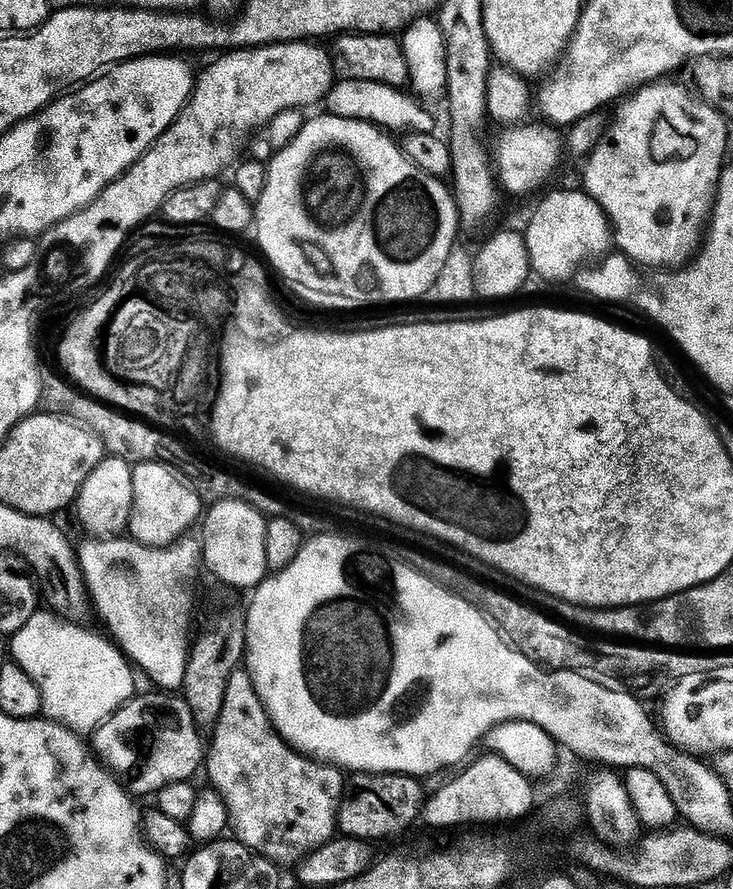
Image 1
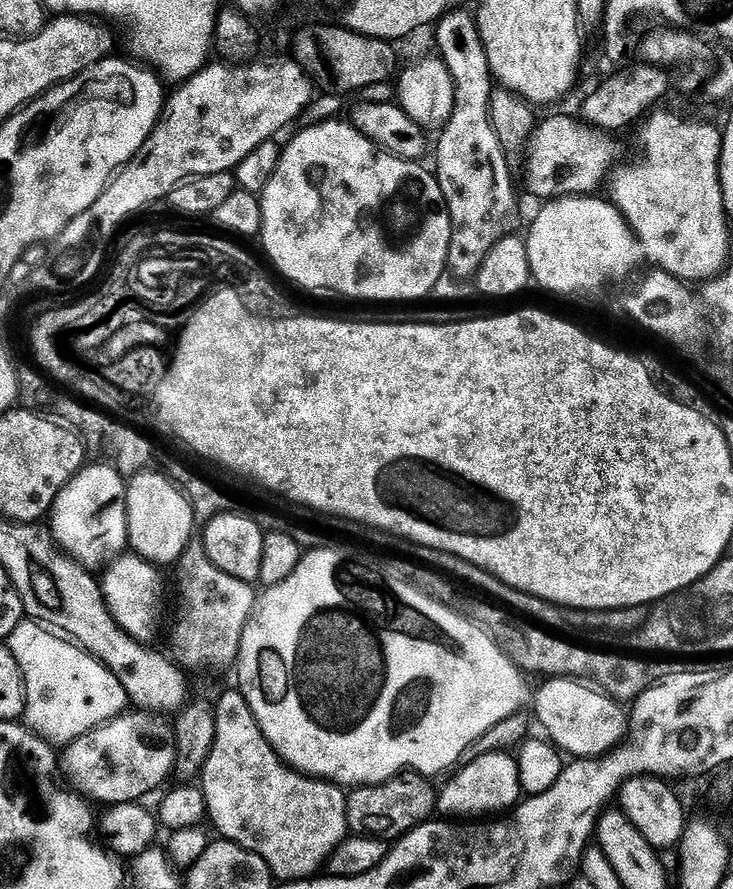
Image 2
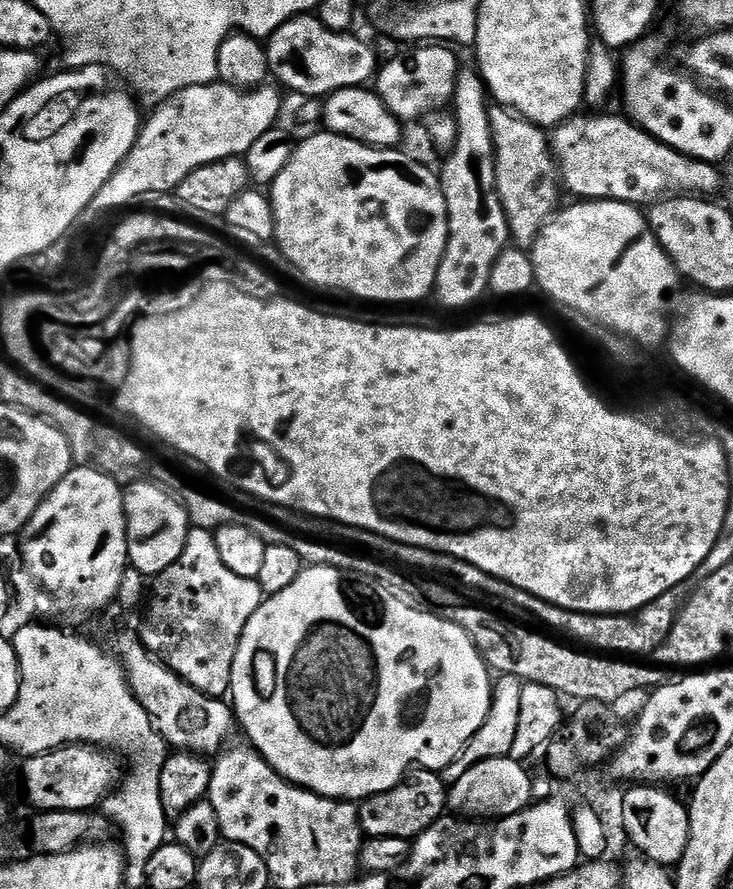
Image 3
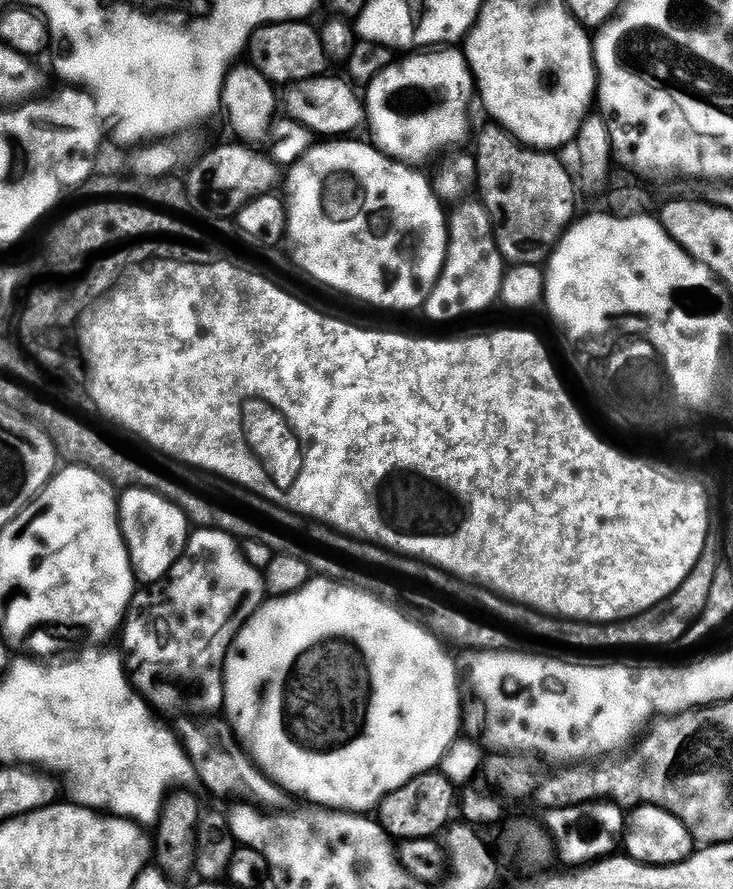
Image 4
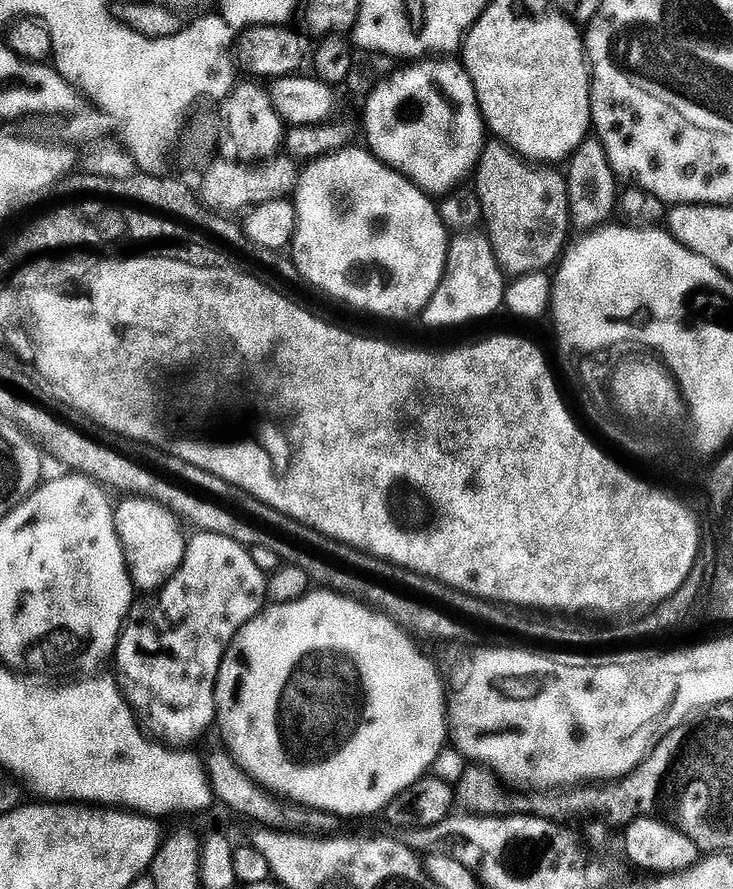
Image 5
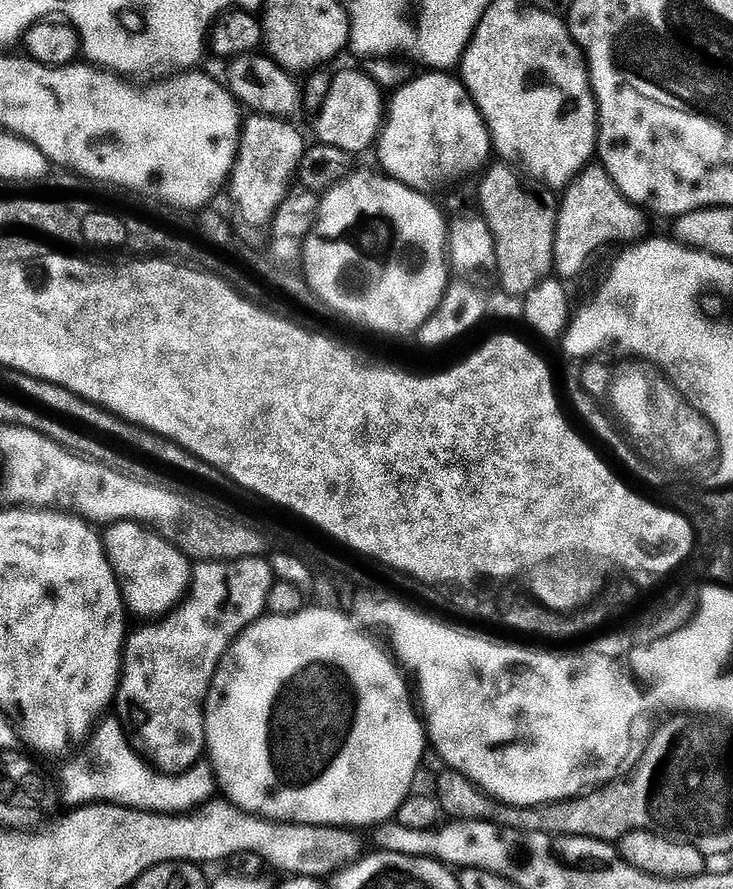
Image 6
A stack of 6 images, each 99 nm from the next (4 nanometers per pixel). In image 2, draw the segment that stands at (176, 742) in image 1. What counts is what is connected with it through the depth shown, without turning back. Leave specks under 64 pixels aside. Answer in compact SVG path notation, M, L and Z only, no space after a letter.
M128 710L124 715L116 717L101 728L82 734L62 752L62 772L68 775L67 783L75 788L81 796L97 805L111 806L122 803L137 803L143 801L143 796L151 794L155 788L163 789L168 775L176 772L176 729L159 715L151 716L148 710Z

